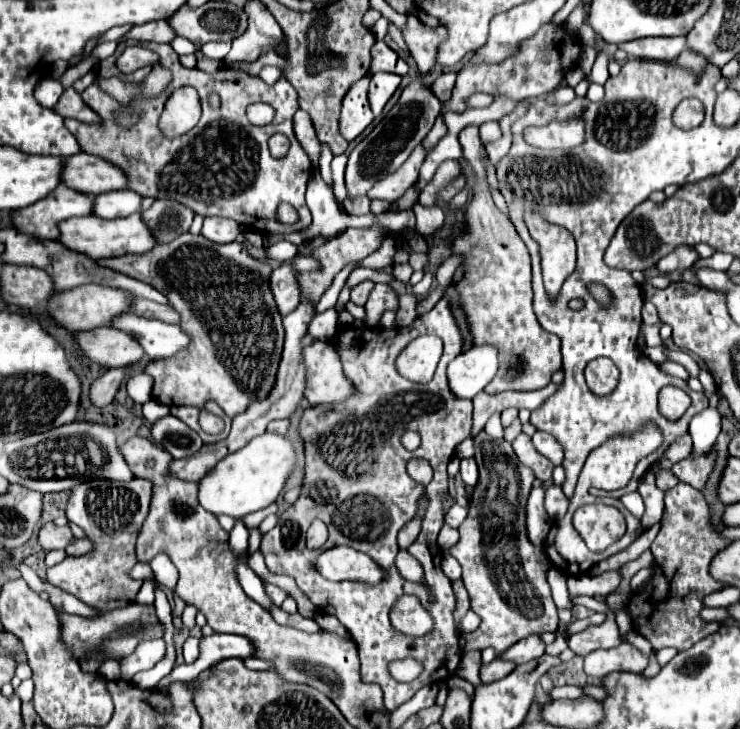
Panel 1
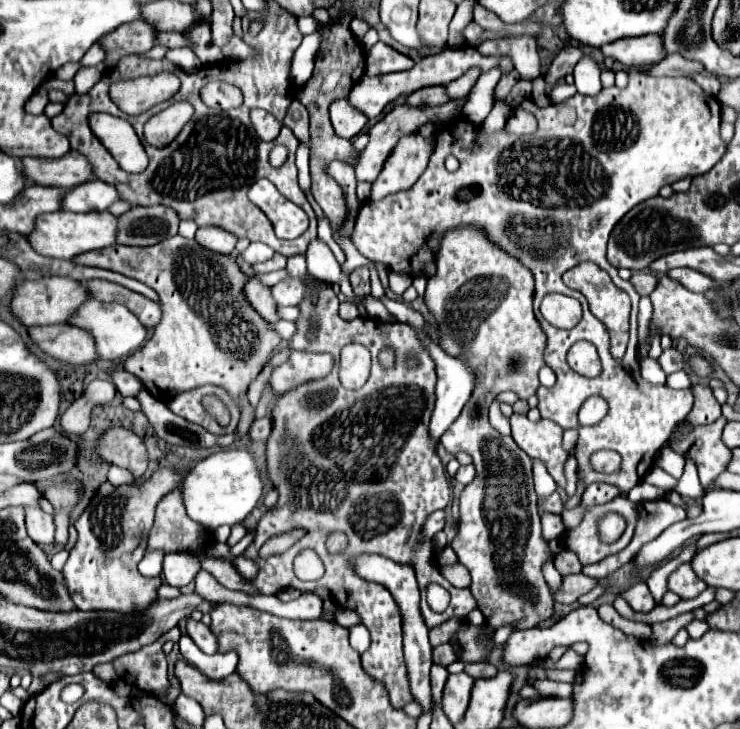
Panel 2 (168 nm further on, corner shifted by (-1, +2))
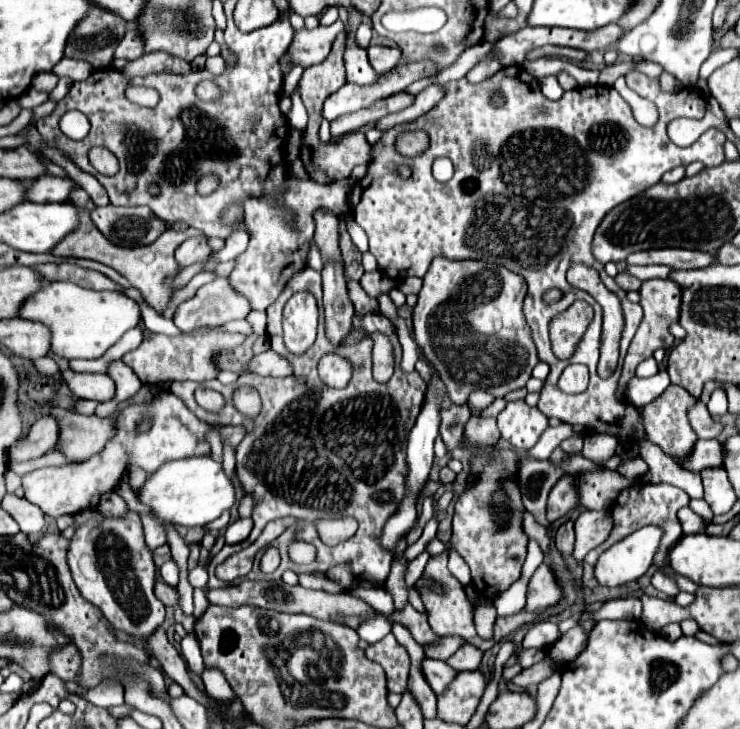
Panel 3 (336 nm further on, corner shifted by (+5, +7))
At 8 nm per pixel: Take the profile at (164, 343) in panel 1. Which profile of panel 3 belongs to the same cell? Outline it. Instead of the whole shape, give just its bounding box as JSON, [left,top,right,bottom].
[22,282,140,358]

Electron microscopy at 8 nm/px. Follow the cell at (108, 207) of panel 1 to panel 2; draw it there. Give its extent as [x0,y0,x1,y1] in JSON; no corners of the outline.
[62,179,118,213]

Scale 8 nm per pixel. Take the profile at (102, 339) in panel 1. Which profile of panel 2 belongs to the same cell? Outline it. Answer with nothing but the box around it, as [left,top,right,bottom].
[28,325,98,365]

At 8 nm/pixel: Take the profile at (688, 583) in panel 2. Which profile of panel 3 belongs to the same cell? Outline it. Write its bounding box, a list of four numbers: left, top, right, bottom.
[652,570,680,598]

